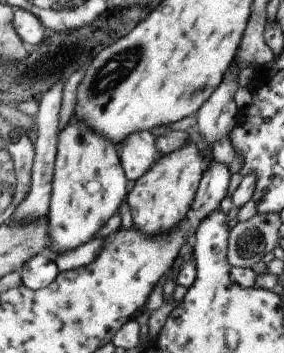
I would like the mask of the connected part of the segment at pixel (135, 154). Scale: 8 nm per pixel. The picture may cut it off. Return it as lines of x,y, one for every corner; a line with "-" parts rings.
150,130
134,132
120,145
122,165
129,179
138,181
164,154
158,151
157,137

